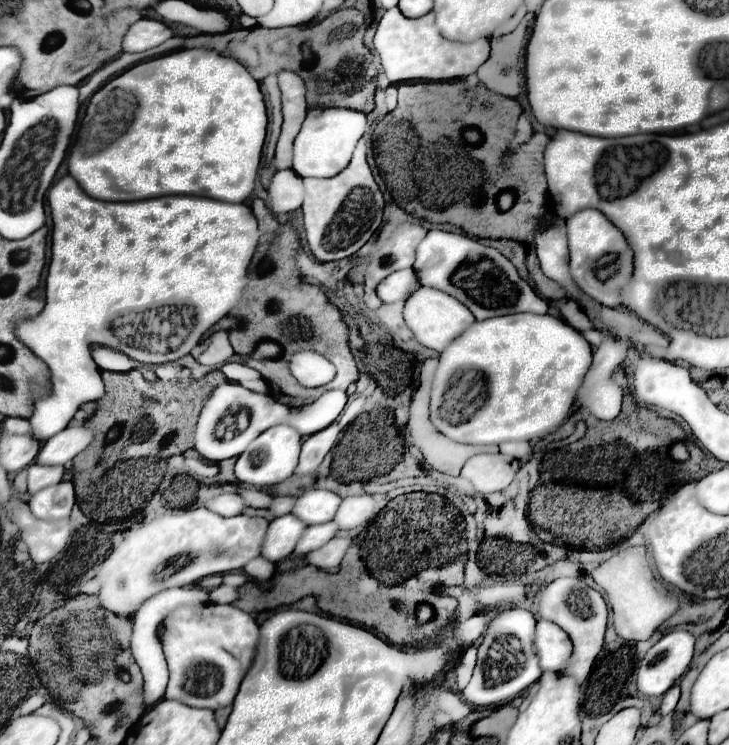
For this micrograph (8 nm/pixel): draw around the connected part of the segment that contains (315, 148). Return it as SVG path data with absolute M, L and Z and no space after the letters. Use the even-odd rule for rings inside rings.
M310 107L306 121L302 123L302 129L294 141L292 169L300 177L334 177L334 175L338 175L350 163L350 155L352 155L358 139L364 135L364 131L368 127L370 127L370 121L368 121L366 113L362 113L362 111L342 109L342 107Z

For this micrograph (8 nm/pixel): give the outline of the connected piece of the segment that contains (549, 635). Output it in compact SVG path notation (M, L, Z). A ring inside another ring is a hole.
M540 619L536 623L536 653L540 657L540 669L558 673L572 655L570 637L554 623Z

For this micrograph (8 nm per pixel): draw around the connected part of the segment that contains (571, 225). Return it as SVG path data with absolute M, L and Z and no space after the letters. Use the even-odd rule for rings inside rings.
M598 209L578 211L566 221L566 227L568 227L568 245L570 245L570 275L576 281L576 285L600 305L620 307L622 305L620 291L630 281L630 275L632 275L632 249L624 233ZM604 255L620 255L620 263L618 263L618 271L610 279L600 281L596 277L596 261Z

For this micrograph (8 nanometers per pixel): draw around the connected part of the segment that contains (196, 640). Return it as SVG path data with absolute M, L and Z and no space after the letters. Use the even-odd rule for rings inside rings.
M196 605L180 607L174 615L166 617L166 633L162 637L164 655L170 669L170 683L166 689L166 699L176 699L190 707L202 709L222 709L232 705L240 679L242 667L250 669L256 653L258 625L252 615L232 607L232 605Z

